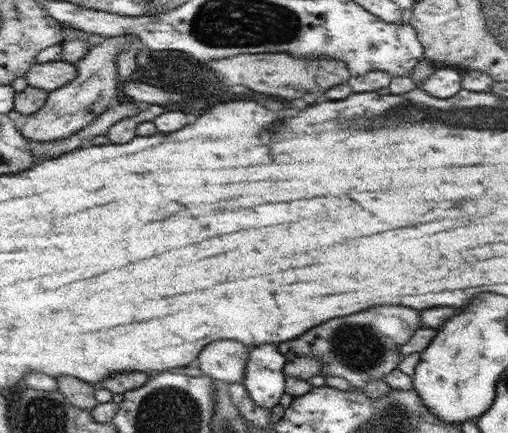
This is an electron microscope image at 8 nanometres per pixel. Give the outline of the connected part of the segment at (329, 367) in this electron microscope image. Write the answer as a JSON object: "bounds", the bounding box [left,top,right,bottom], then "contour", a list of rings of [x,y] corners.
{"bounds":[289,305,421,389],"contour":[[[381,305],[369,307],[349,317],[339,317],[325,321],[297,339],[289,341],[289,351],[297,357],[315,355],[321,359],[323,369],[321,377],[339,377],[345,379],[351,389],[363,389],[367,381],[381,381],[389,371],[397,369],[401,363],[399,345],[405,345],[413,333],[421,327],[419,313],[415,309],[399,305]]]}

